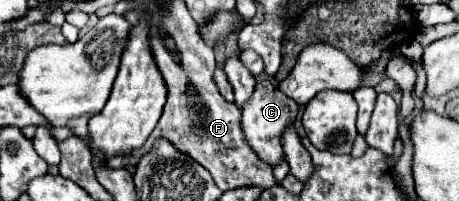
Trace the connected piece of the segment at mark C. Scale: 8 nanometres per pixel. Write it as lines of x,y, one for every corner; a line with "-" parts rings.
272,81
256,83
254,95
246,101
246,107
242,107
242,131
246,143
260,157
260,161
268,163
270,167
276,167
282,161
286,161
286,153
282,149
282,135
294,123
296,115
298,115
298,103
286,97

